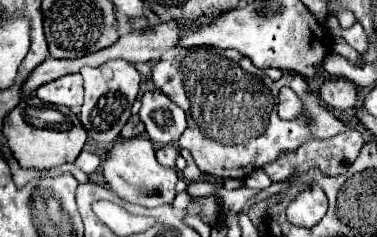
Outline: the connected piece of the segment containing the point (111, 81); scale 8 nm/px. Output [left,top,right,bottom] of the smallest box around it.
[79,60,141,142]

